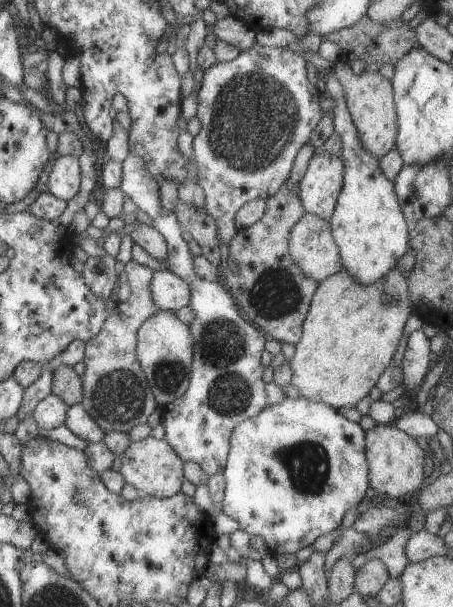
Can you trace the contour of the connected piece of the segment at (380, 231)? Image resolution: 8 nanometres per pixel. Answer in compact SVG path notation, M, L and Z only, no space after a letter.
M334 73L320 74L320 87L333 99L333 133L341 139L339 157L343 161L343 182L331 218L331 234L338 246L342 268L357 282L369 284L380 279L409 245L410 224L406 222L393 183L386 179L373 156L360 141L351 115L347 110L345 95Z

